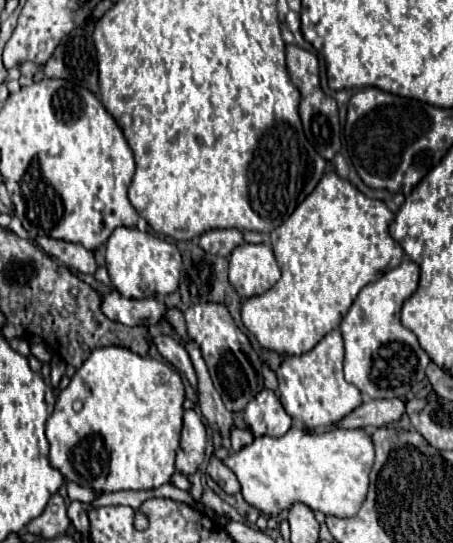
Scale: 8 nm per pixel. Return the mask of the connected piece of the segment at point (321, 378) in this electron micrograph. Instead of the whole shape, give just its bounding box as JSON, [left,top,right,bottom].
[275,329,363,429]

